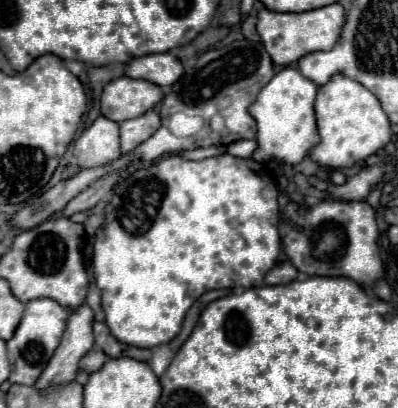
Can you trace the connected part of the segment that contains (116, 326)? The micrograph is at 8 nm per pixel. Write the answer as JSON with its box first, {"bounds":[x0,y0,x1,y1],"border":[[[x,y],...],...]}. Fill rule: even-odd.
{"bounds":[92,154,280,348],"border":[[[222,154],[216,158],[206,158],[200,162],[194,160],[184,160],[180,156],[164,156],[162,160],[154,162],[148,168],[138,168],[134,170],[124,184],[120,184],[116,188],[116,192],[112,194],[112,200],[108,202],[106,210],[104,210],[104,226],[96,232],[96,242],[94,242],[94,258],[92,258],[92,266],[94,266],[94,278],[96,284],[102,292],[102,310],[106,314],[106,324],[112,332],[112,336],[122,342],[122,344],[130,344],[130,346],[138,346],[138,348],[154,348],[160,344],[168,344],[172,338],[176,338],[176,334],[182,328],[182,320],[184,314],[188,312],[188,308],[194,304],[194,300],[204,294],[206,290],[216,290],[216,288],[250,288],[250,286],[260,286],[264,282],[266,272],[274,266],[276,256],[280,252],[280,234],[278,234],[278,190],[272,182],[272,178],[268,176],[266,168],[262,164],[258,164],[252,158],[236,158],[230,154]]]}

